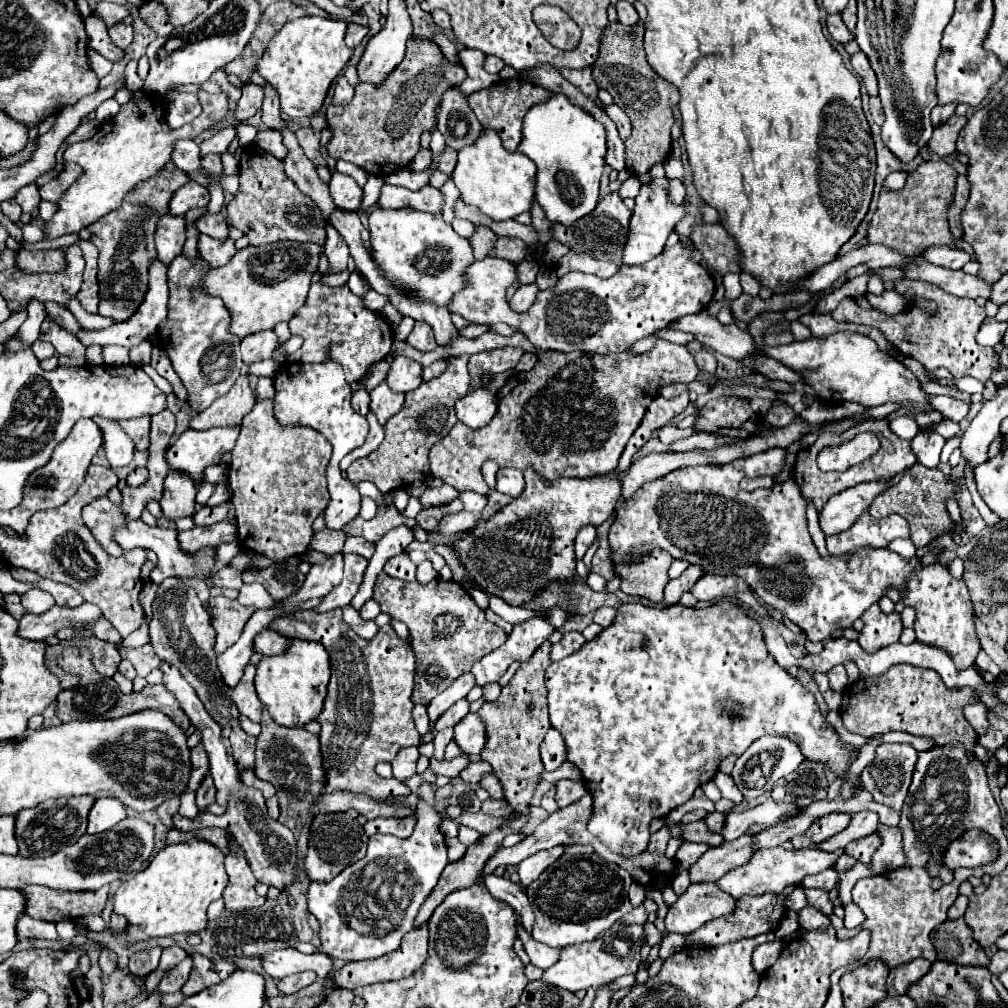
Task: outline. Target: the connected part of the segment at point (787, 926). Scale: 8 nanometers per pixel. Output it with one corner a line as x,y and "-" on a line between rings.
789,911
789,913
785,915
785,919
781,921
781,925
777,927
775,935
777,935
777,939
779,939
779,941
783,941
783,937
785,937
785,935
789,935
789,933
795,933
795,931
799,931
797,913
795,913
795,911

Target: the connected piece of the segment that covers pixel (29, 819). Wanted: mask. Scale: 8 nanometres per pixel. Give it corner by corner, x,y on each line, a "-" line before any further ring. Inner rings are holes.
59,797
43,801
33,809
23,809
15,817
15,837
21,857
49,857
65,845
73,845
87,829
87,813
95,803
93,797

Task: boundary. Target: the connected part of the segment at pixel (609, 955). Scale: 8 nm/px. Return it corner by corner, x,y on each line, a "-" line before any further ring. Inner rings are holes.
629,925
623,927
615,933
607,933
603,937
597,937
589,943
581,943
581,945
571,945
561,949
561,959
543,973
543,981
555,987
563,987
571,993
579,991
579,989
599,989
611,981
615,981
621,975
627,973
635,973
639,969
641,957
641,945
645,943
645,931
643,925

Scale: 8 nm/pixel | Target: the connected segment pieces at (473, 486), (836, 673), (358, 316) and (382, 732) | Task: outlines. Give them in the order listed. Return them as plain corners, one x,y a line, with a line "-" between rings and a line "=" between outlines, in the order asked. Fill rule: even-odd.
657,341
655,347
641,355
629,353
559,353
545,351
539,353
537,365
527,373
515,373
509,377
507,385
497,393
497,413
489,425
473,431
463,423
457,423
447,437
439,441
429,453
430,471
443,483
461,491
477,491
487,495
485,480
481,473
481,465
487,459
499,463
499,467
515,467
525,471
533,467
535,473
547,479
559,477
597,477
613,471
619,463
619,457
639,427
647,405
657,397
657,387
667,383
691,383
697,377
697,365
691,353
683,345
675,345
669,341
=
843,665
833,667
827,673
827,677
829,677
829,683
831,683
831,689
833,691
843,691
845,689
845,685
847,685
847,673
845,673
845,667
=
313,283
307,295
307,305
295,313
289,327
293,335
303,337
303,347
289,355
287,361
323,363
333,359
345,369
347,383
361,381
367,369
389,353
393,343
391,325
381,317
381,313
369,311
361,303
361,297
353,295
347,285
327,287
323,283
=
339,609
327,613
315,611
297,611
295,615
279,617
271,631
283,633
285,637
299,637
323,643
331,657
331,681
327,689
327,697
323,703
323,713
319,713
317,721
321,725
319,743
323,753
323,769
327,769
327,787
323,791
351,791
373,797
375,801
383,801
389,797
407,797
411,791
401,781
389,781
375,773
375,765
381,761
393,761
401,747
419,745
419,733
411,721
411,689
415,677
415,655
409,641
397,637
391,625
383,625
373,639
361,639
341,617

